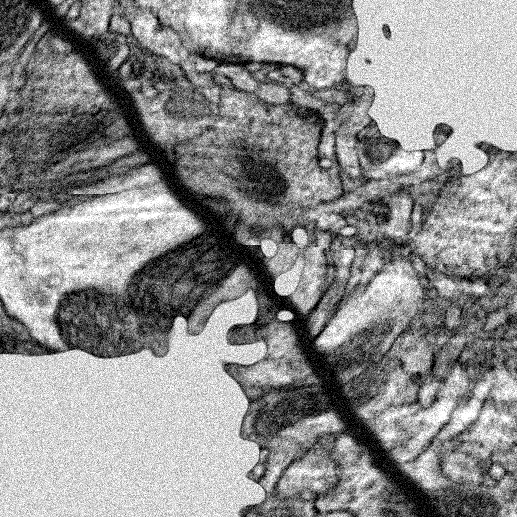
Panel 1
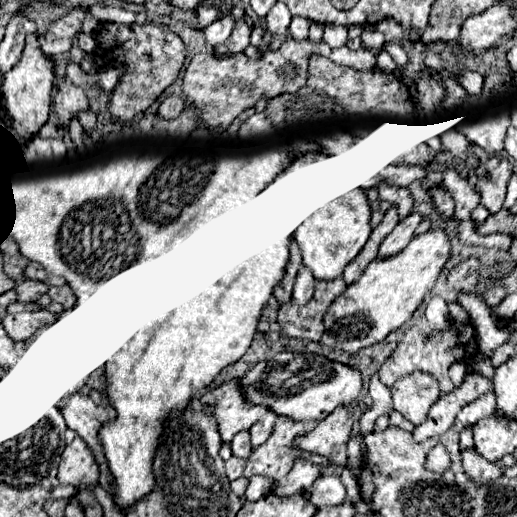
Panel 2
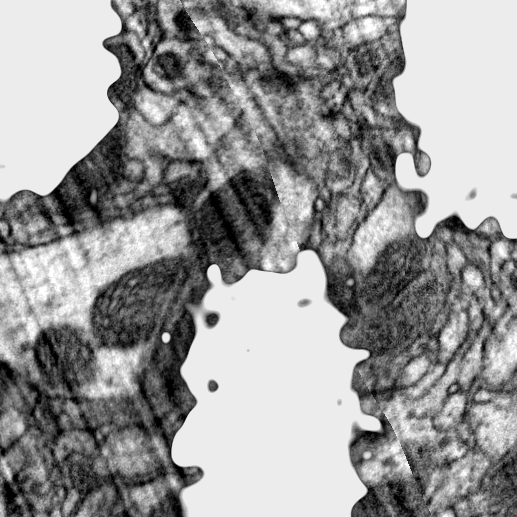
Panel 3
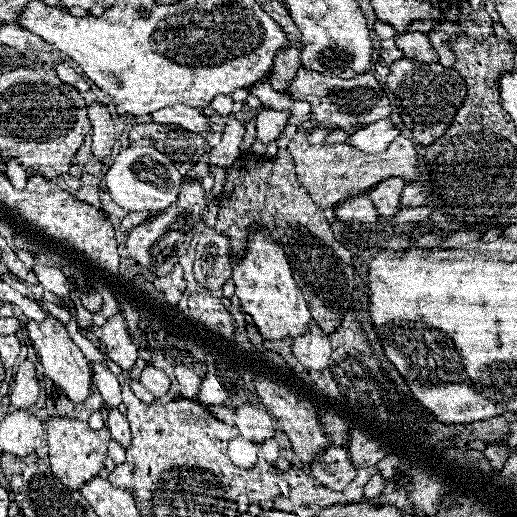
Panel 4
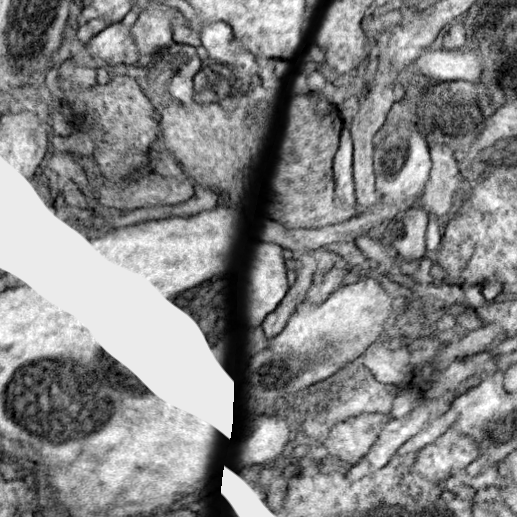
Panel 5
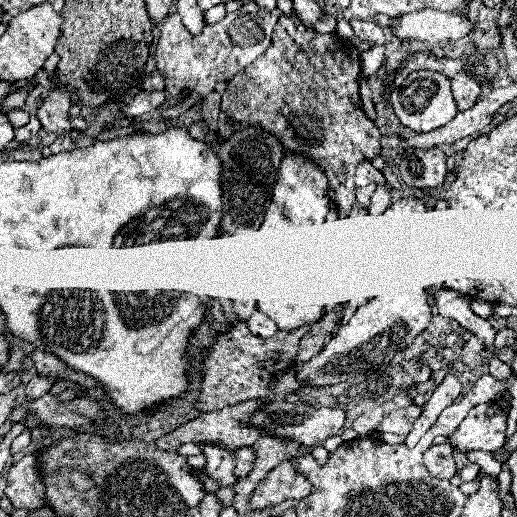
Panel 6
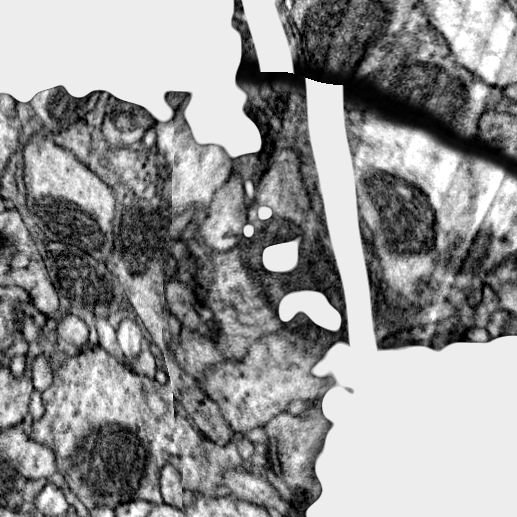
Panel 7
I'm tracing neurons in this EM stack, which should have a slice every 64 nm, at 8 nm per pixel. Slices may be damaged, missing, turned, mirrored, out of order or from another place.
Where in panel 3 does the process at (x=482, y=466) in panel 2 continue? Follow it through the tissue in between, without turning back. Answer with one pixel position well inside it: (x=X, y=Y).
(x=451, y=415)

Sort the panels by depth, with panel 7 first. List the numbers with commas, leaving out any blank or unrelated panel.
7, 4, 3, 6, 1, 5, 2

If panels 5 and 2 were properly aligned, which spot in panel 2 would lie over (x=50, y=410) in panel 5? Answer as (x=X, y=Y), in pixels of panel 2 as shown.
(x=92, y=250)

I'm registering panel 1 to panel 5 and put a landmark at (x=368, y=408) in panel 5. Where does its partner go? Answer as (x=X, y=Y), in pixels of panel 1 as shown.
(x=395, y=400)

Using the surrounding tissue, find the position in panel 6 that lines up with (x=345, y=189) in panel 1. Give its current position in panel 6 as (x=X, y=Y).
(x=384, y=145)

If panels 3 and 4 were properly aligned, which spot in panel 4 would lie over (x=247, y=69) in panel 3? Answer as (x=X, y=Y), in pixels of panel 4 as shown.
(x=275, y=141)

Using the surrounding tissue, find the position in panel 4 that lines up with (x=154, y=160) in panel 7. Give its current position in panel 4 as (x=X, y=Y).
(x=238, y=309)

